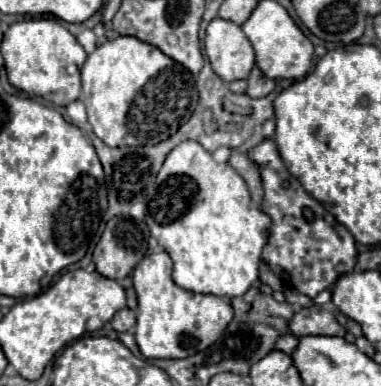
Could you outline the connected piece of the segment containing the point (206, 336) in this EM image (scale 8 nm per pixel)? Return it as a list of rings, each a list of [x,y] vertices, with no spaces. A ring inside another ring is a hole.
[[[167,252],[149,254],[133,270],[133,286],[139,300],[135,340],[145,358],[189,358],[219,340],[233,318],[229,302],[213,294],[195,294],[179,288],[171,272],[173,262]]]

